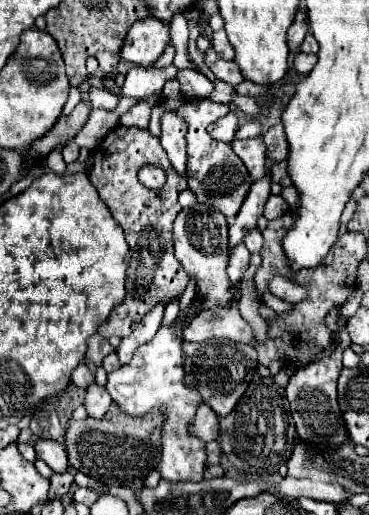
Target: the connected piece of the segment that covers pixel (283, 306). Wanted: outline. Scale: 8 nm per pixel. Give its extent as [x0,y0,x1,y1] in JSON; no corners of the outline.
[264,293,292,313]

